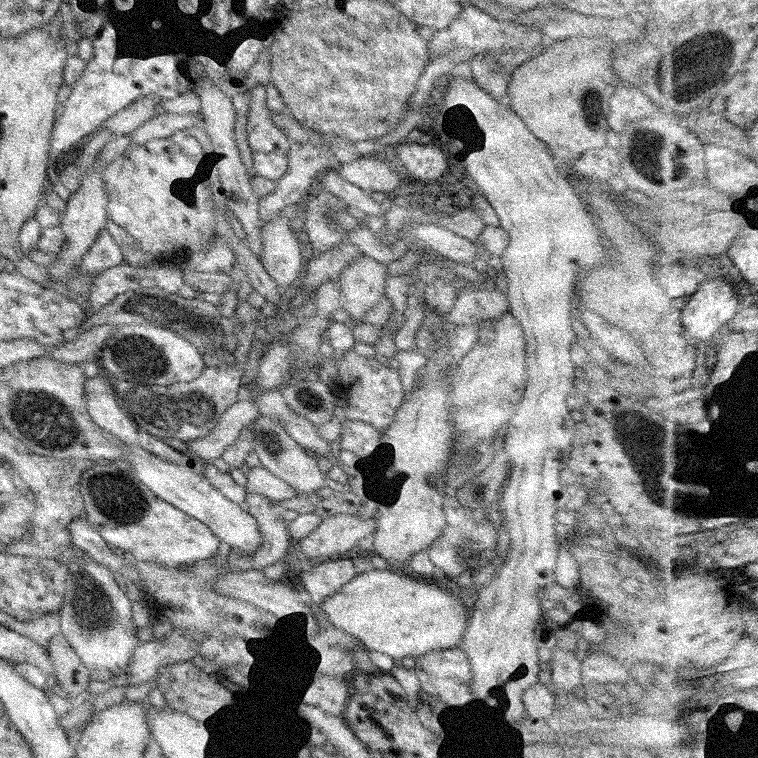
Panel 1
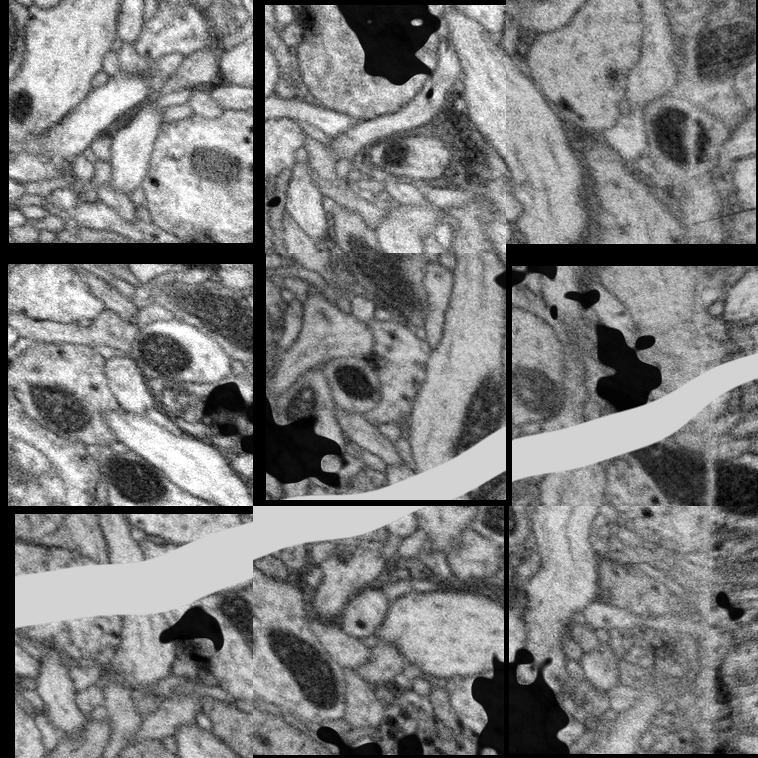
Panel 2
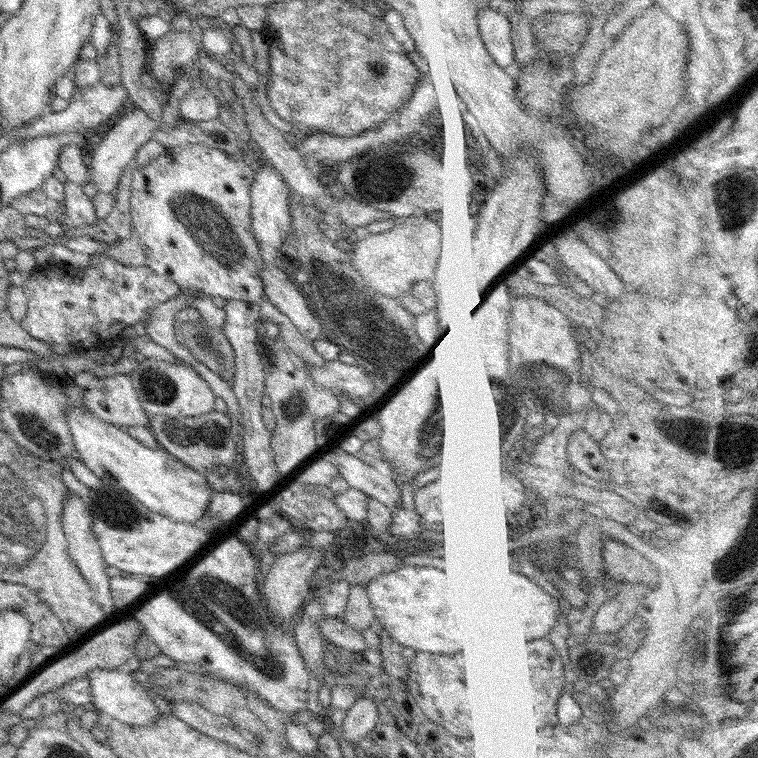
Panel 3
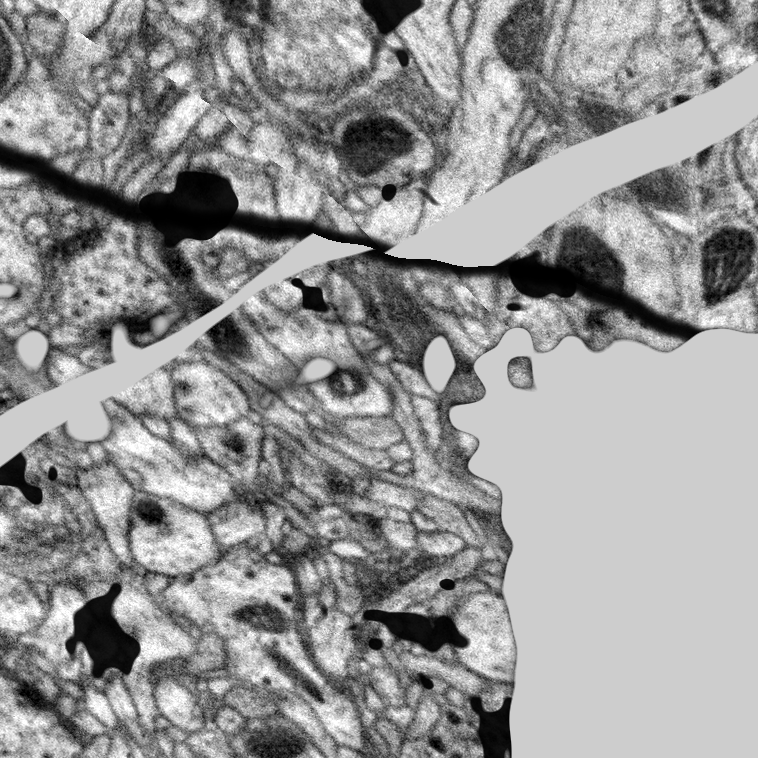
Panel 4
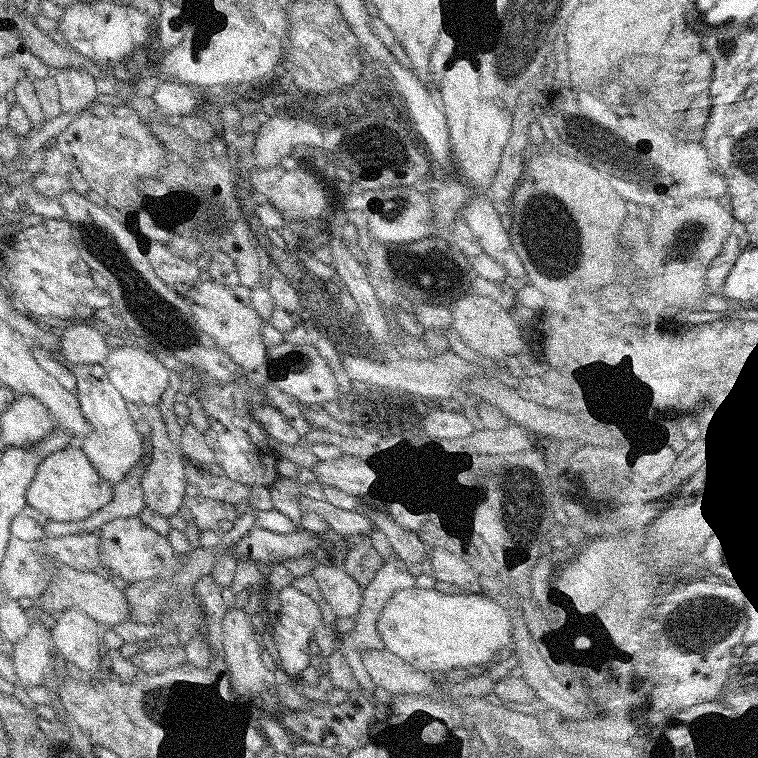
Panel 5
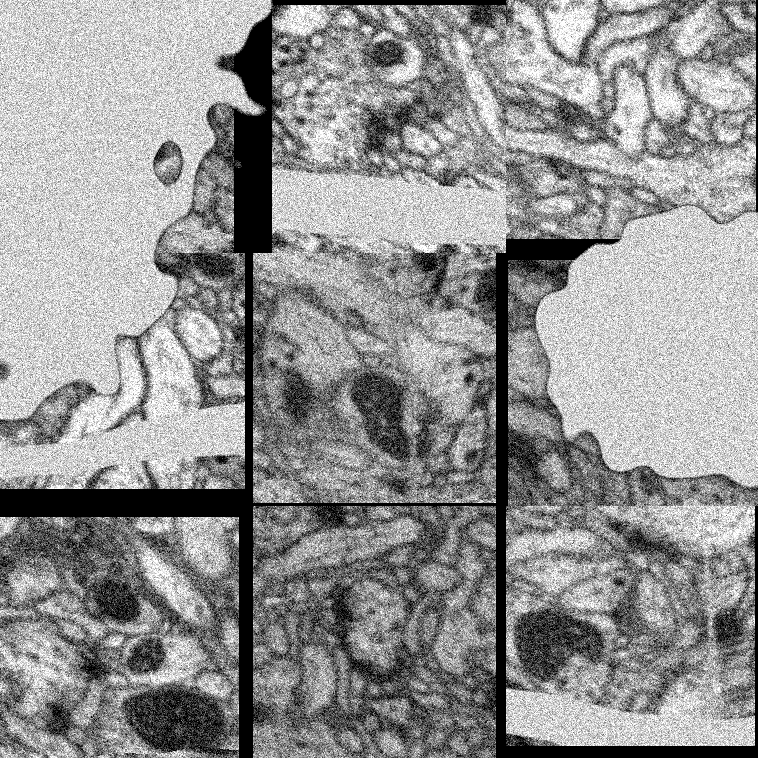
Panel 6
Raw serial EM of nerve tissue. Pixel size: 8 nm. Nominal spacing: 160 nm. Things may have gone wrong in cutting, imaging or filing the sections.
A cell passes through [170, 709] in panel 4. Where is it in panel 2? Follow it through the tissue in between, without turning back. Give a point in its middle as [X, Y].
[203, 751]

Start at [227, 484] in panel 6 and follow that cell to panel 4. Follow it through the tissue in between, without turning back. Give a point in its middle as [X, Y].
[239, 449]

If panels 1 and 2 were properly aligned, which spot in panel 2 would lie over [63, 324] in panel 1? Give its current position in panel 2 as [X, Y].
[92, 314]

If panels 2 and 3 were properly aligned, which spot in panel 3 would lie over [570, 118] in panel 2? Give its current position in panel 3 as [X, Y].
[612, 162]

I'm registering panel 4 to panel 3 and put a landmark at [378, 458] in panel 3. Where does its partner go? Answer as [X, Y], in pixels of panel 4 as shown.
[436, 483]

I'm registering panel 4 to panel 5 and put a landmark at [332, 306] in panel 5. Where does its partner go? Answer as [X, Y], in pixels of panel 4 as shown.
[405, 319]

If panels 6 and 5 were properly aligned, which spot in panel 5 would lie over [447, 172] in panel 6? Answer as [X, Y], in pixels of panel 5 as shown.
[354, 481]

